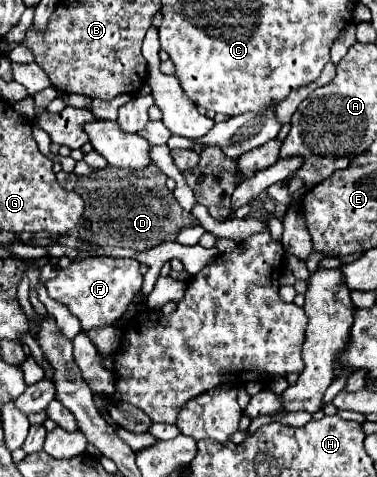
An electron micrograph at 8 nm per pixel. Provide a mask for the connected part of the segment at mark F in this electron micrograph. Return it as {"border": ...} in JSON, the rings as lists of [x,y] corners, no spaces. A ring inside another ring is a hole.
{"border":[[[81,240],[85,248],[77,248],[83,252],[89,252],[91,256],[73,260],[69,268],[61,268],[59,274],[51,280],[47,280],[47,292],[53,300],[65,304],[71,314],[75,314],[83,326],[83,330],[91,330],[95,326],[113,324],[119,320],[127,308],[133,304],[137,292],[141,290],[143,276],[139,272],[139,262],[133,258],[111,258],[111,256],[93,256],[95,242]]]}

